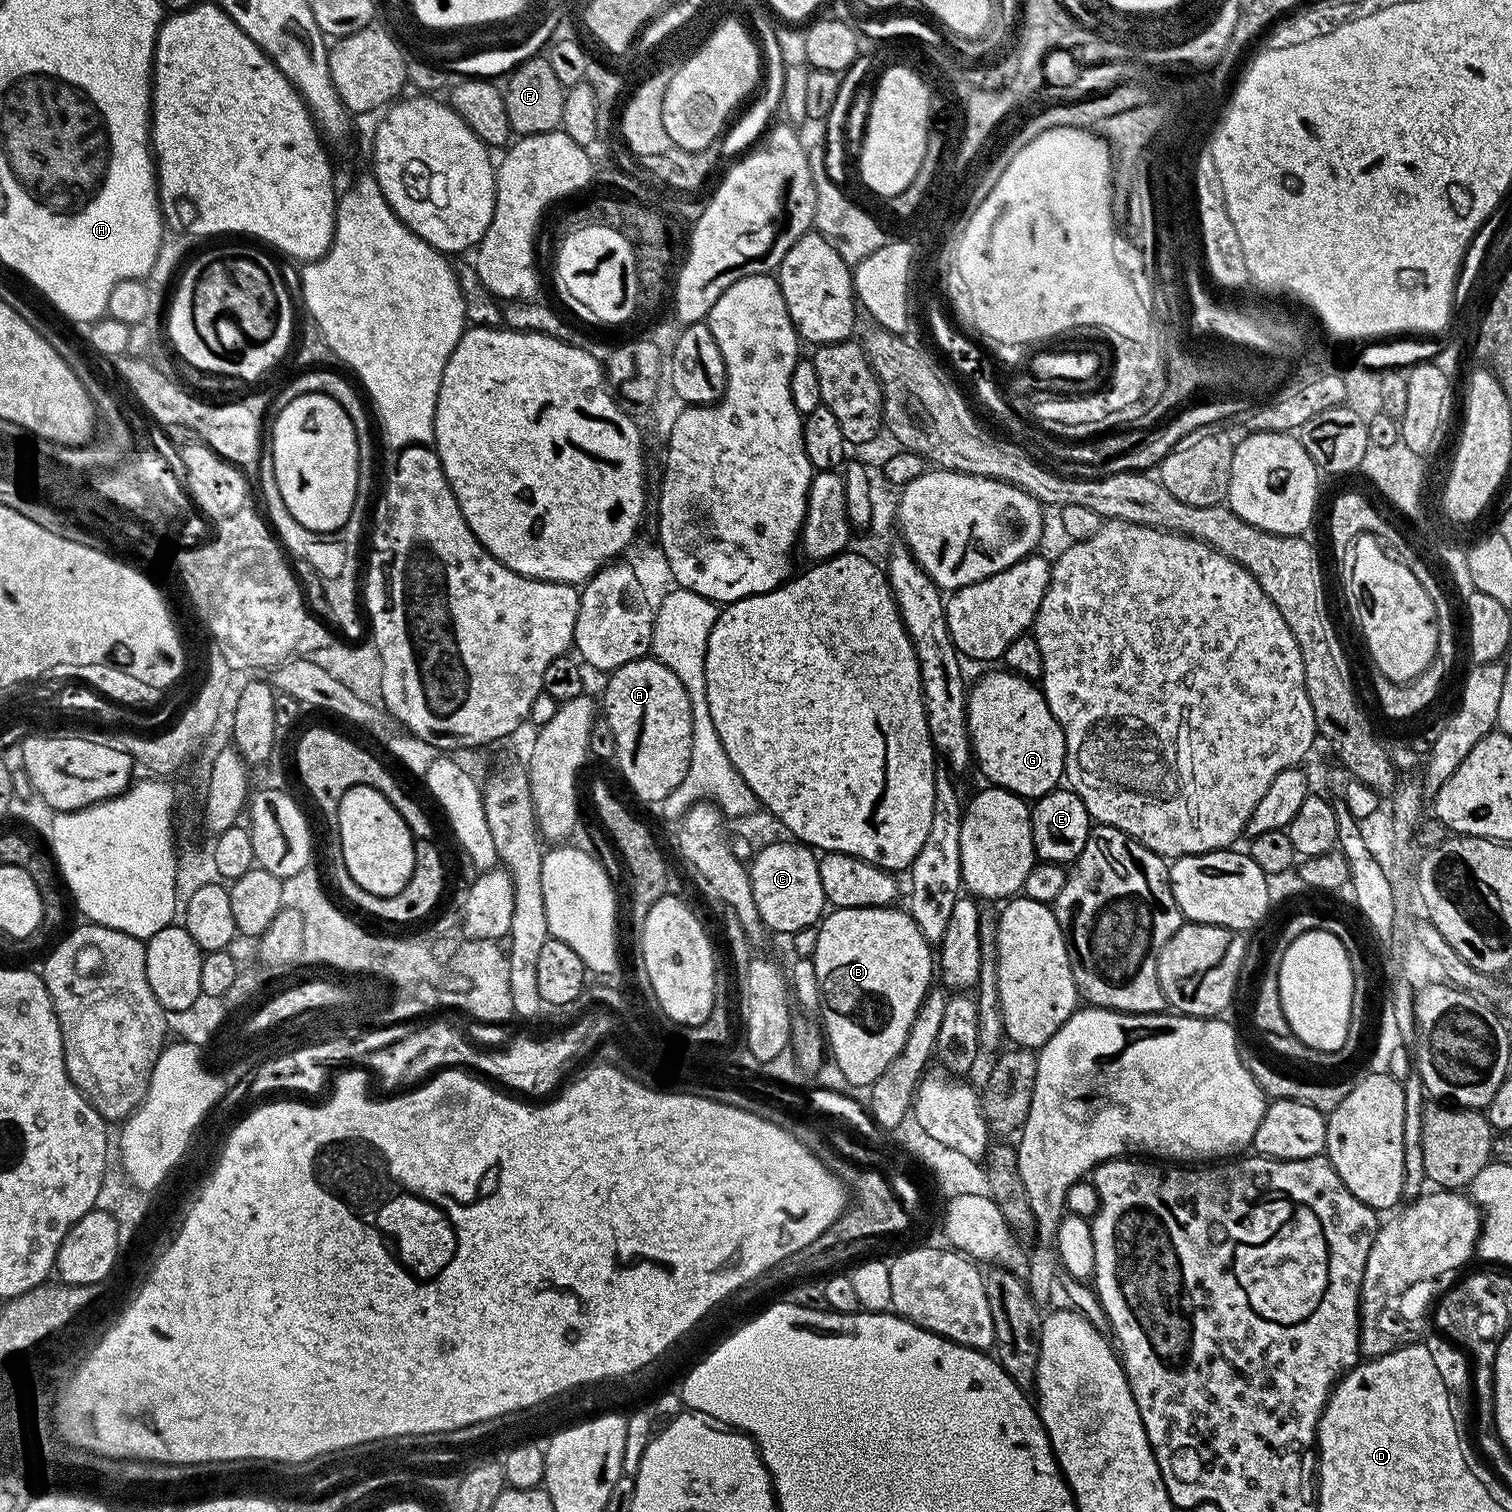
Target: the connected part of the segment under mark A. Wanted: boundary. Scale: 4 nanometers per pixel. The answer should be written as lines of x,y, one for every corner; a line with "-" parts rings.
655,658
635,660
626,666
616,669
608,677
602,693
602,716
610,722
610,730
616,743
615,763
620,763
620,772
632,792
640,800
649,800
659,805
686,778
690,766
690,746
692,745
692,719
690,718
690,698
682,690
682,682
662,666

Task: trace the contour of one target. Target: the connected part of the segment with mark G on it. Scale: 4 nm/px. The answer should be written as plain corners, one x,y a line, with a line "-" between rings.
985,671
968,689
968,737
972,743
975,767
985,776
989,785
1005,788
1016,796
1039,798
1052,791
1064,776
1064,735
1062,726
1050,714
1043,691
1033,681
1015,676
1013,672

